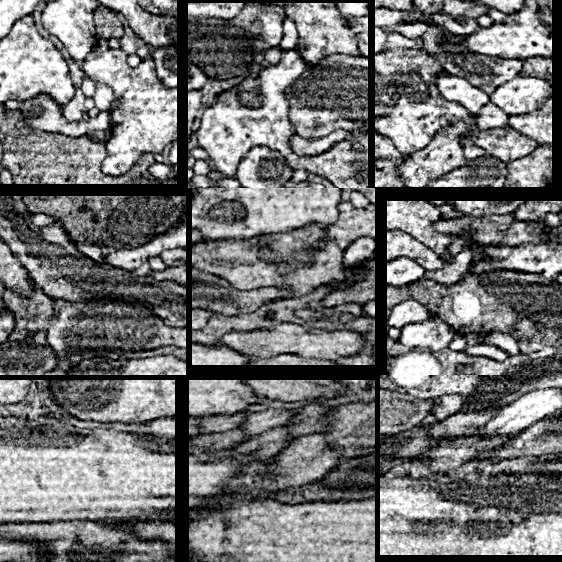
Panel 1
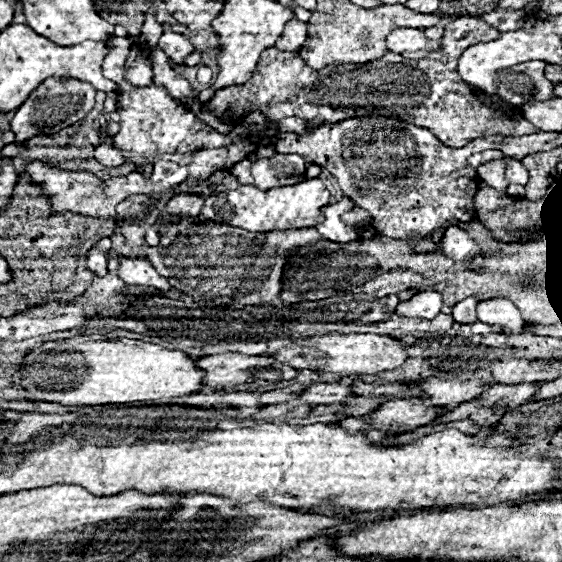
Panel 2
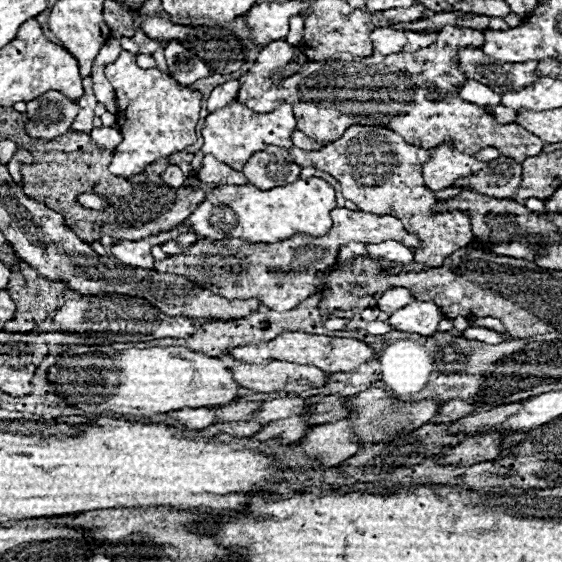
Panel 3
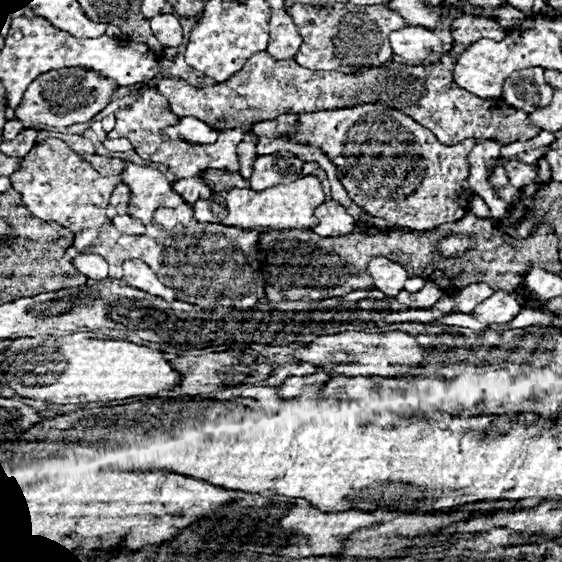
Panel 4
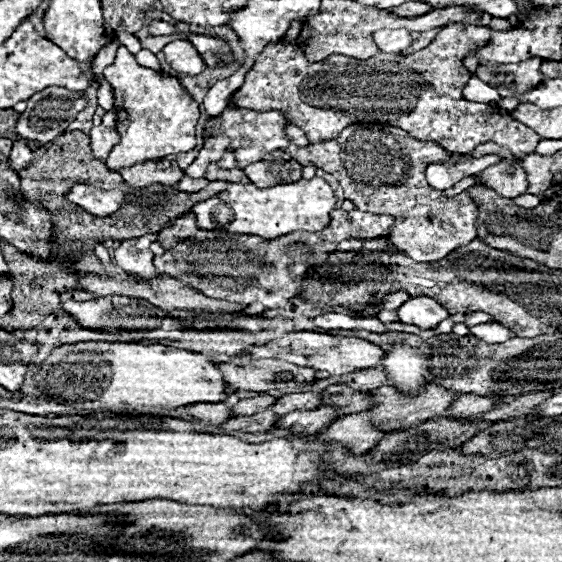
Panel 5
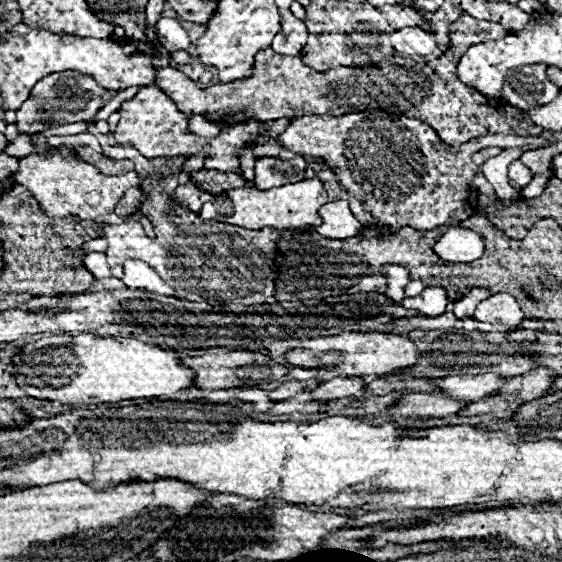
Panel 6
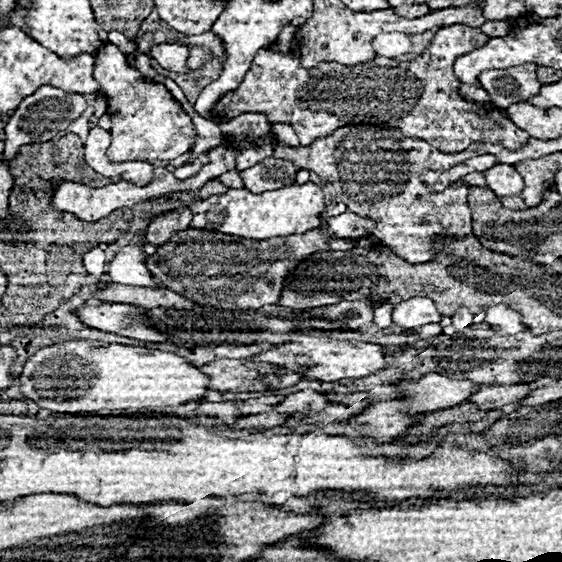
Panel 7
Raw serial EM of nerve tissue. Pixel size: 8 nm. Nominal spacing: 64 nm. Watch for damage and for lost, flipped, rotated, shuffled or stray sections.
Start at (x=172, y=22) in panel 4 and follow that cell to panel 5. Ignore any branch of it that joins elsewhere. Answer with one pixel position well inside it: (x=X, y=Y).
(x=181, y=55)

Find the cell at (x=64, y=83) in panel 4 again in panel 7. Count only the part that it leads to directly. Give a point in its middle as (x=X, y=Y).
(x=49, y=110)

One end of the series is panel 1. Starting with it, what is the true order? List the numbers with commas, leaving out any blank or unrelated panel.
1, 3, 5, 7, 2, 6, 4

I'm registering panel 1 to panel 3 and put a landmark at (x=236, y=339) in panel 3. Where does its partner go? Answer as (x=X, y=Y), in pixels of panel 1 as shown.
(x=241, y=328)

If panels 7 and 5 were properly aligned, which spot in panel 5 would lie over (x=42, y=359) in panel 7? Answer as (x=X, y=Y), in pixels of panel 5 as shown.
(x=49, y=355)

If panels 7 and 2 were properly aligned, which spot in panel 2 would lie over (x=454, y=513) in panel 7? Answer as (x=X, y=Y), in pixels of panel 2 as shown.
(x=447, y=517)

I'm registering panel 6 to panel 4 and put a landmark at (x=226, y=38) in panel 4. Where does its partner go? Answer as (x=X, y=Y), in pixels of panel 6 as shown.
(x=231, y=37)

